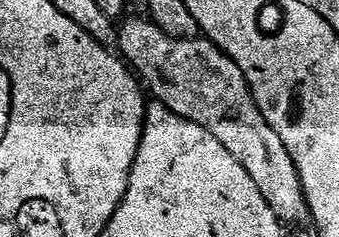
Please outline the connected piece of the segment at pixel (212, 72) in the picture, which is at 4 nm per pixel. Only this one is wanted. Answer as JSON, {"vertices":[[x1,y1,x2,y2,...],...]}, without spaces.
{"vertices":[[127,16,121,22,123,25,120,25,118,29,116,45,130,68,139,78,144,79,149,92,151,94,154,92,158,96,155,98,161,104,167,105,176,115,204,127,204,131,208,131,212,135,216,135,216,139,220,139,220,143,224,143,224,147,228,147,228,151,232,151,232,155,236,155,236,159,242,164,244,171,248,171,248,175,252,175,252,183,256,183,256,187,260,187,260,195,264,195,264,199,268,199,268,207,272,207,272,211,279,219,287,219,286,217,309,218,310,208,306,202,304,187,300,183,296,163,292,163,292,155,288,155,288,147,284,147,284,143,280,143,280,135,276,135,276,131,272,131,268,119,264,119,242,68,209,39,173,37,165,33,156,22,145,16,142,16,143,18,129,17]]}

